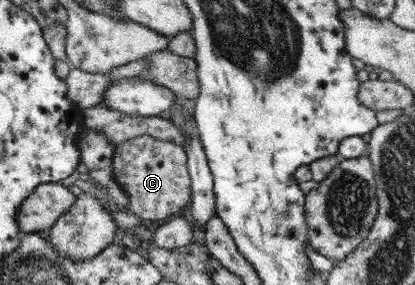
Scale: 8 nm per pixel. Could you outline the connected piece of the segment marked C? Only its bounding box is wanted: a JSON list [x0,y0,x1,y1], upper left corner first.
[114,134,191,222]

